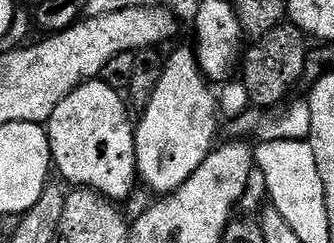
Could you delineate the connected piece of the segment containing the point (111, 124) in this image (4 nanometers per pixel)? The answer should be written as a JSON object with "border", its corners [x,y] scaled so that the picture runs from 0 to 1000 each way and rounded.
{"border":[[[299,321],[263,329],[251,346],[240,346],[210,387],[198,387],[198,403],[186,403],[186,420],[174,420],[174,436],[162,436],[162,469],[150,469],[150,486],[138,502],[138,539],[144,547],[144,580],[150,584],[150,617],[156,621],[156,667],[165,704],[183,708],[198,737],[207,741],[207,761],[237,765],[246,774],[275,774],[287,790],[302,790],[308,807],[323,811],[338,831],[362,831],[395,790],[395,770],[413,757],[413,712],[407,704],[407,531],[401,494],[383,481],[383,444],[371,432],[371,412],[356,374],[314,346]]]}

